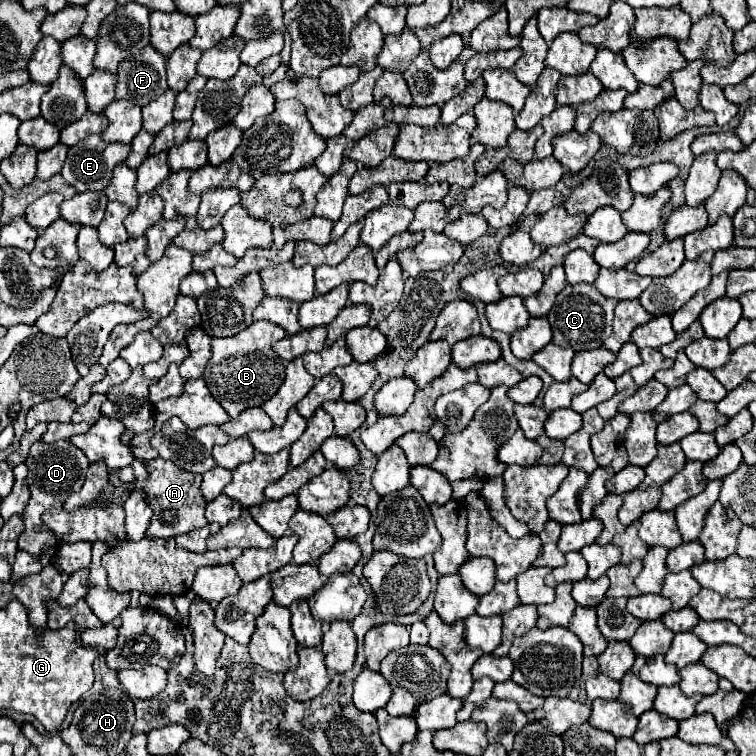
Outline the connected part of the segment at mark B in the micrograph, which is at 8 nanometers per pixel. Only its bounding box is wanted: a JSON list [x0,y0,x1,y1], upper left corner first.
[203,322,285,418]

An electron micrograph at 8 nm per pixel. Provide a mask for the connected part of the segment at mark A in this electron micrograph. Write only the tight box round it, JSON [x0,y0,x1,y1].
[129,458,207,538]

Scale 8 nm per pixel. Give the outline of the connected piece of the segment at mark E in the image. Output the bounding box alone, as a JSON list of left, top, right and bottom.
[61,134,129,190]

